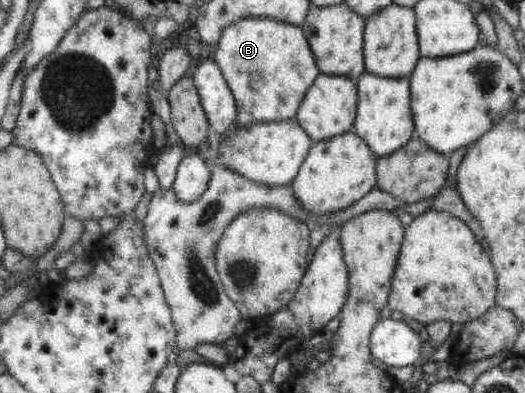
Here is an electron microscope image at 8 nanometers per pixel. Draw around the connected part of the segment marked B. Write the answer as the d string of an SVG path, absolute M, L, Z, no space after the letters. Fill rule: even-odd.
M242 18L222 30L218 49L210 57L218 64L238 108L234 126L294 118L306 91L321 74L300 26L270 18Z

